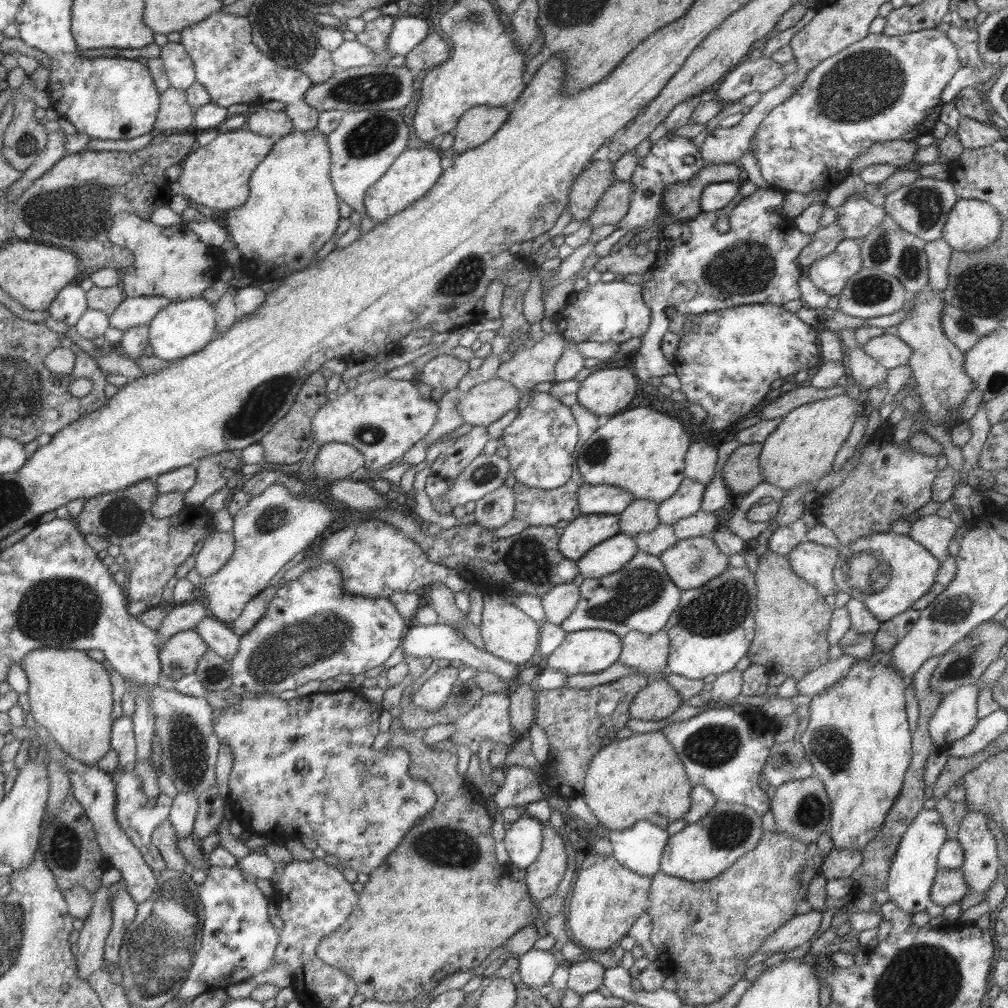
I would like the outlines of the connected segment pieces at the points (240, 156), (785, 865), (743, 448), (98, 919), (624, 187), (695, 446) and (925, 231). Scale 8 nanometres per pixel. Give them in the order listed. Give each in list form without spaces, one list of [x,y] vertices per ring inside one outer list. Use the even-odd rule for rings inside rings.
[[[245,127],[220,129],[207,145],[195,146],[184,157],[174,189],[189,198],[191,205],[202,204],[207,208],[225,211],[239,208],[247,200],[248,180],[252,170],[265,158],[276,139],[253,134]]]
[[[765,830],[757,846],[747,854],[741,854],[739,860],[717,878],[693,882],[667,874],[651,876],[647,912],[652,928],[648,942],[659,952],[658,967],[677,981],[674,993],[682,1002],[688,1005],[715,1002],[743,978],[749,958],[757,955],[763,940],[796,915],[797,904],[805,899],[807,886],[821,866],[816,842],[803,844],[789,838],[787,834]]]
[[[762,443],[743,444],[727,458],[722,477],[733,496],[739,498],[763,481],[759,467],[761,448]]]
[[[98,886],[92,895],[93,906],[87,918],[82,921],[79,938],[75,946],[76,976],[85,980],[90,974],[101,969],[105,940],[112,926],[111,906],[108,904],[109,889]]]
[[[631,181],[614,182],[598,198],[593,212],[588,215],[584,222],[589,223],[592,228],[603,225],[616,225],[627,212],[631,193]]]
[[[691,442],[684,457],[684,476],[706,485],[715,474],[717,450],[705,442]]]
[[[919,177],[911,184],[897,187],[884,196],[883,209],[901,230],[921,238],[926,243],[942,238],[942,228],[951,207],[958,199],[950,178],[943,180]]]

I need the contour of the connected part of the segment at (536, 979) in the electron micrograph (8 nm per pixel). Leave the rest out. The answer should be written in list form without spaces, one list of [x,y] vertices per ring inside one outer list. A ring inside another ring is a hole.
[[[530,949],[517,959],[516,978],[533,991],[538,991],[541,986],[548,984],[555,967],[558,965],[555,963],[553,955],[545,950]]]

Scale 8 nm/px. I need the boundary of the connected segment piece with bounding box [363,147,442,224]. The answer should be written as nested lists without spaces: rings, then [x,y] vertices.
[[[421,147],[405,149],[395,158],[391,166],[387,167],[385,174],[366,190],[363,214],[367,214],[374,224],[379,224],[421,198],[437,182],[442,173],[439,160],[437,151],[432,149],[422,149]]]

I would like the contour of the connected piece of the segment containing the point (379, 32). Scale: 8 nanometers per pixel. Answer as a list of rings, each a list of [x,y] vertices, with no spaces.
[[[379,15],[377,18],[365,22],[363,31],[354,38],[359,44],[372,50],[376,56],[374,64],[384,64],[392,58],[390,52],[386,52],[386,40],[392,29],[395,17],[391,15]]]

